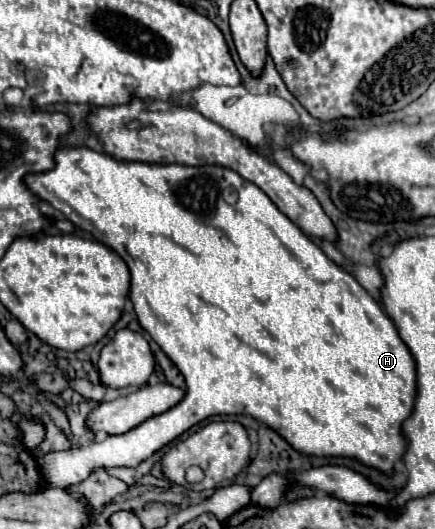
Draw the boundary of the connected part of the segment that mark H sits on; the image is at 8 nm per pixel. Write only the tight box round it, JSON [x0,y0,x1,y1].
[25,147,415,487]

